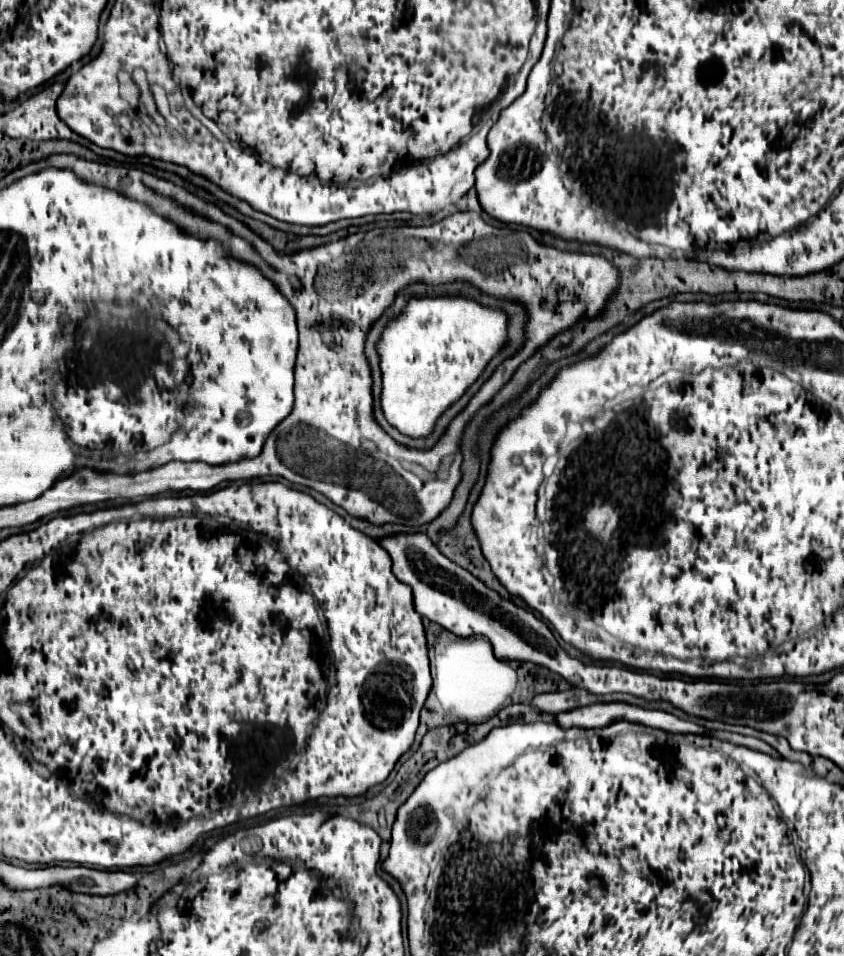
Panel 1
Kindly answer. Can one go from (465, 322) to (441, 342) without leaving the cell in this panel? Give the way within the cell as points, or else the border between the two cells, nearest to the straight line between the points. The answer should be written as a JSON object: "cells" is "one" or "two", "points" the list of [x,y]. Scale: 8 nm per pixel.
{"cells":"one","points":[[455,318]]}

